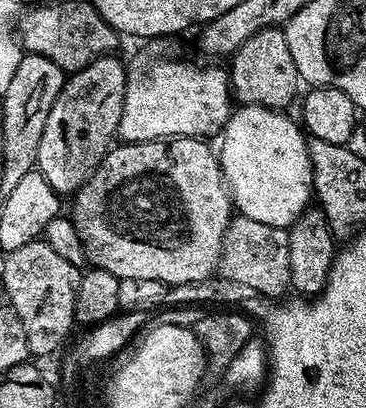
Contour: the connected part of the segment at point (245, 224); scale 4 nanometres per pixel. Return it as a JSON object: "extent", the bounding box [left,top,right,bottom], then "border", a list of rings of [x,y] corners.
{"extent":[219,217,291,299],"border":[[[232,217],[223,237],[223,257],[219,259],[222,277],[252,287],[258,296],[282,299],[291,284],[289,272],[289,236],[287,230],[273,224],[261,224],[261,220]]]}

